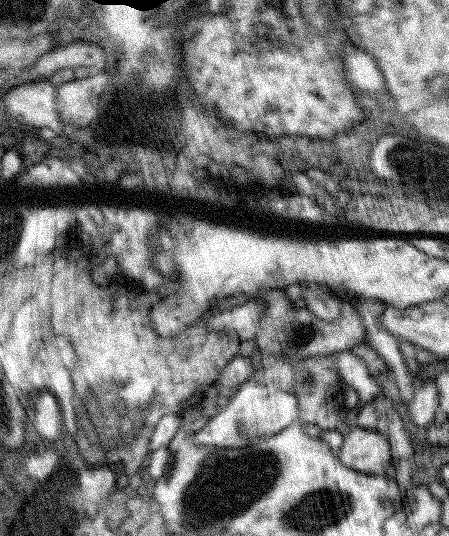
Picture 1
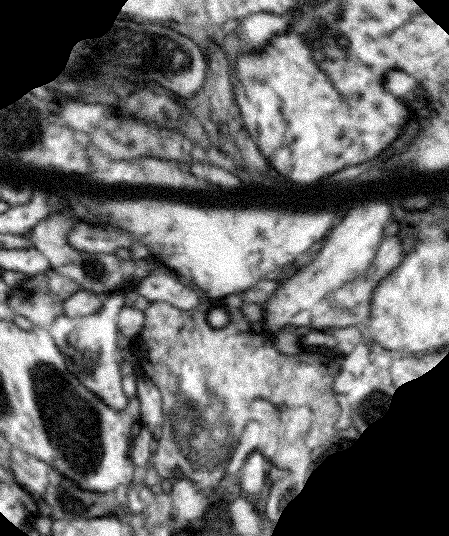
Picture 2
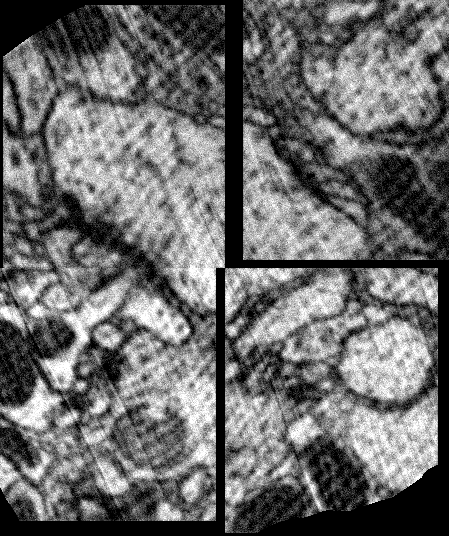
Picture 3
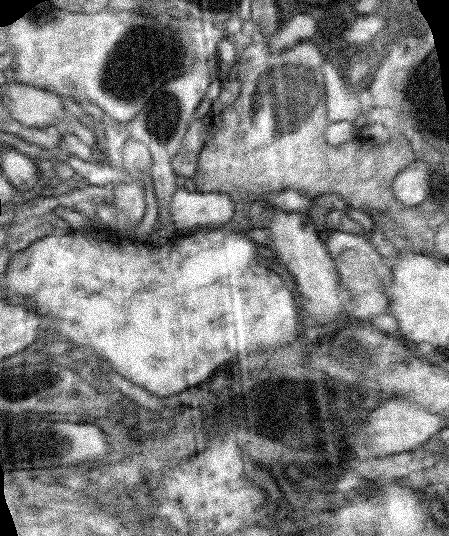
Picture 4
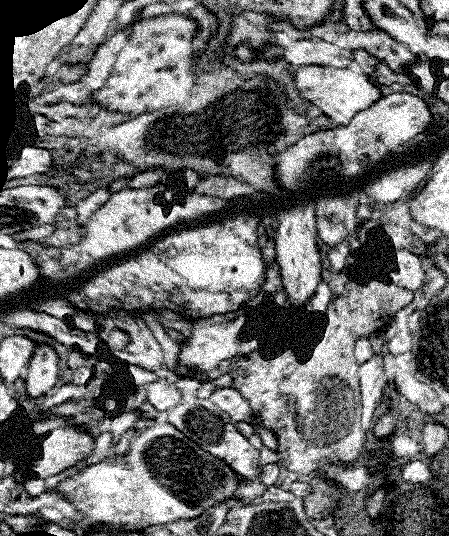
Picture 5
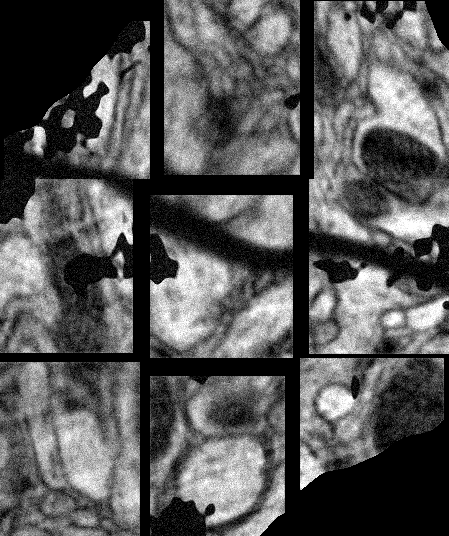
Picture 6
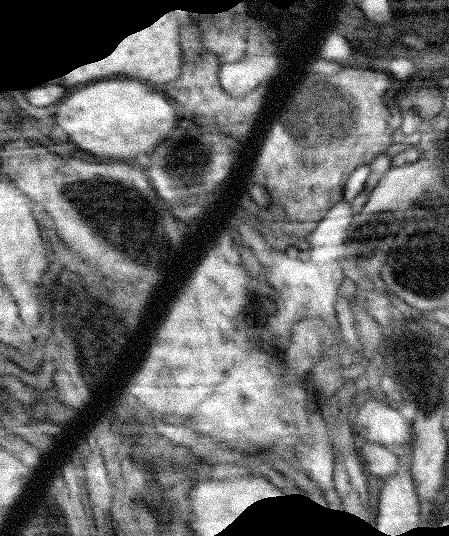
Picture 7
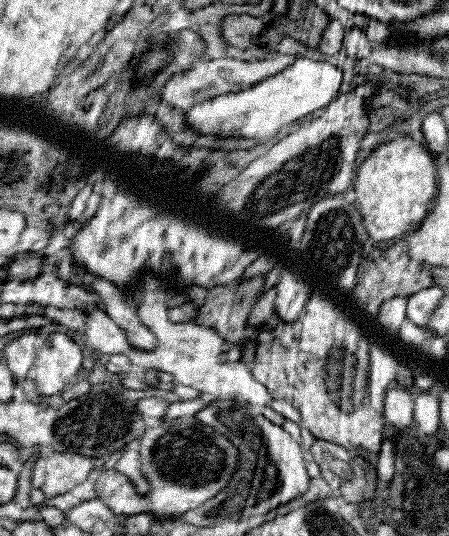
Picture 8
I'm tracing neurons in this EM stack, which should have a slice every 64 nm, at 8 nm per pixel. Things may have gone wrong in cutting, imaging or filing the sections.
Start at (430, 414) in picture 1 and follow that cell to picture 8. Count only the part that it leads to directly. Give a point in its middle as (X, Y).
(60, 358)

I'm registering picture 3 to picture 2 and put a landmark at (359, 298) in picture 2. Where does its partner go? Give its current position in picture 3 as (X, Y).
(330, 336)

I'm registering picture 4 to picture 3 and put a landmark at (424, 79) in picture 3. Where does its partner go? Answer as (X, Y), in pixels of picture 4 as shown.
(253, 520)

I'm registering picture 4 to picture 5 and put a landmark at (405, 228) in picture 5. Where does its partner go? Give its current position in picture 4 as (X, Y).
(426, 227)

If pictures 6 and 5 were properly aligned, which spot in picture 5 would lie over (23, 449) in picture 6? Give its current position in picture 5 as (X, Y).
(287, 28)

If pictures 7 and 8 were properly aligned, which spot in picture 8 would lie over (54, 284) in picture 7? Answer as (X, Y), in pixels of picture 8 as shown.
(241, 136)

